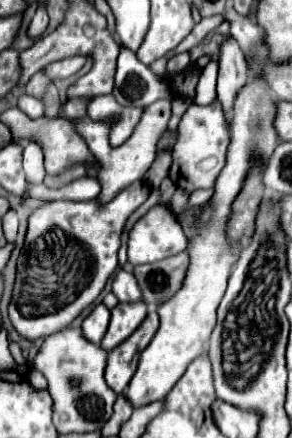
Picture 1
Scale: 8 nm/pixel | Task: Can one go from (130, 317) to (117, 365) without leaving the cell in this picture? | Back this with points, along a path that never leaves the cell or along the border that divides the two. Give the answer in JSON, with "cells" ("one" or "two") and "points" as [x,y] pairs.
{"cells":"two","points":[[108,352],[112,351],[114,347],[118,347],[120,343],[123,343],[138,329],[142,321],[146,319],[147,312],[151,308]]}

